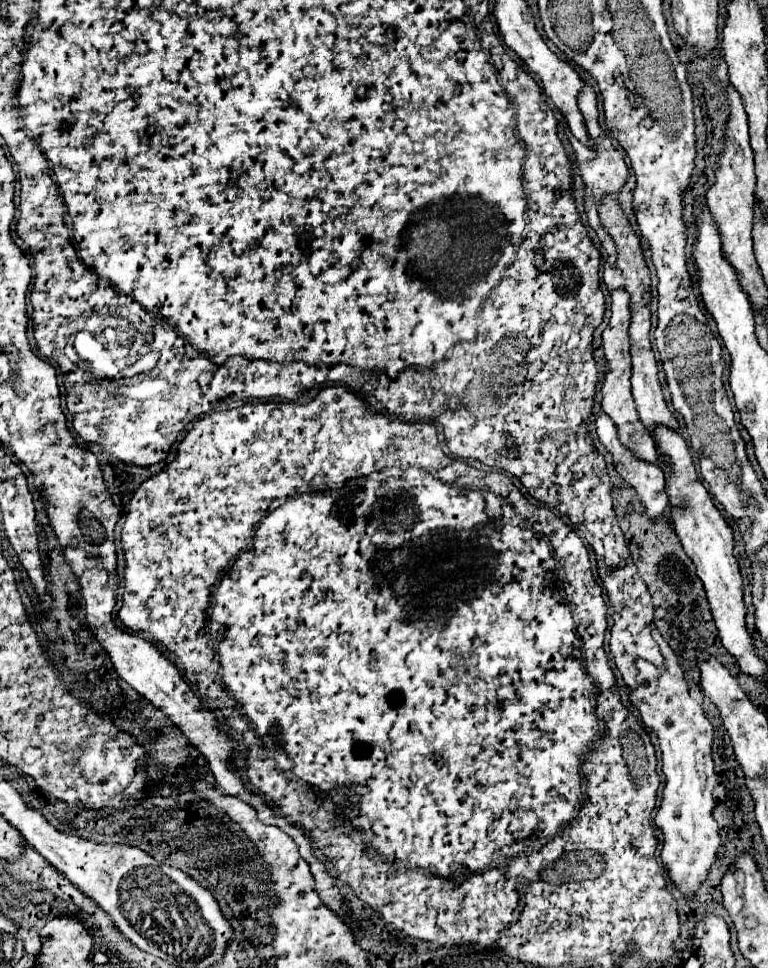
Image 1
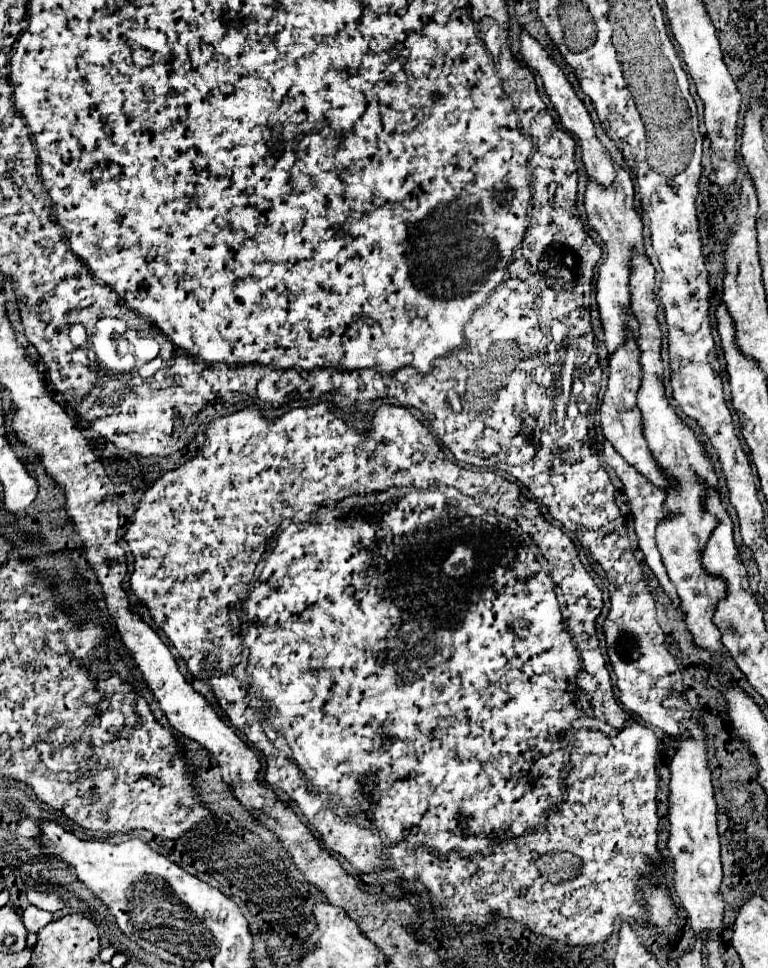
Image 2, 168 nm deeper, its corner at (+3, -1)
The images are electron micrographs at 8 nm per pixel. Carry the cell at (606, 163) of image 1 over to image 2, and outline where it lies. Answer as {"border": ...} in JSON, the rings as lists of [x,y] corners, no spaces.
{"border":[[[617,163],[615,165],[615,181],[613,185],[605,187],[601,183],[595,183],[591,177],[587,181],[587,191],[585,191],[585,209],[587,209],[587,219],[589,225],[597,231],[597,235],[603,239],[605,249],[607,249],[607,259],[599,267],[599,279],[597,279],[597,305],[601,313],[601,323],[603,323],[603,333],[605,333],[605,345],[609,353],[613,353],[623,341],[623,327],[629,325],[635,337],[635,319],[623,311],[623,307],[629,303],[629,259],[631,251],[643,251],[643,223],[641,217],[637,215],[633,207],[633,179],[631,175],[621,169]]]}

